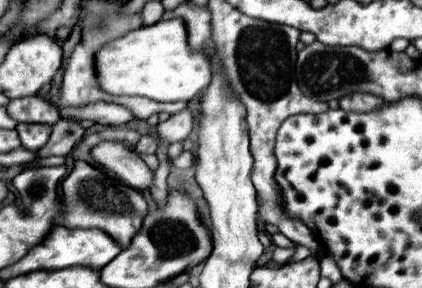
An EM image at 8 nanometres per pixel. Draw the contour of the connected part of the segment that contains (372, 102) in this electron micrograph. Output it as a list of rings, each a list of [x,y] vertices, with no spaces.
[[[356,93],[356,97],[340,99],[340,107],[344,111],[352,111],[352,113],[378,111],[382,105],[384,105],[384,101],[380,101],[380,97],[372,97],[372,95],[364,95],[364,93]]]

